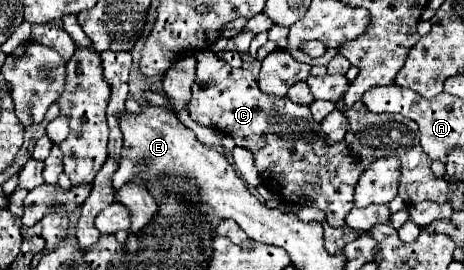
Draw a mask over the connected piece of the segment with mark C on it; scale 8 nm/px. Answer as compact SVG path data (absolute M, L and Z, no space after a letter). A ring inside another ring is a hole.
M211 51L195 53L197 57L197 79L193 83L193 97L189 101L189 115L205 127L213 127L223 135L231 135L239 147L245 147L253 153L255 167L261 173L263 185L275 193L281 201L293 205L309 205L317 207L327 215L327 223L331 227L343 227L347 213L353 209L353 191L359 181L359 175L365 171L365 165L359 161L349 161L351 151L345 141L331 145L325 141L321 125L311 117L307 105L297 105L287 97L275 97L263 93L257 85L257 79L247 69L235 69L223 59L219 59Z

